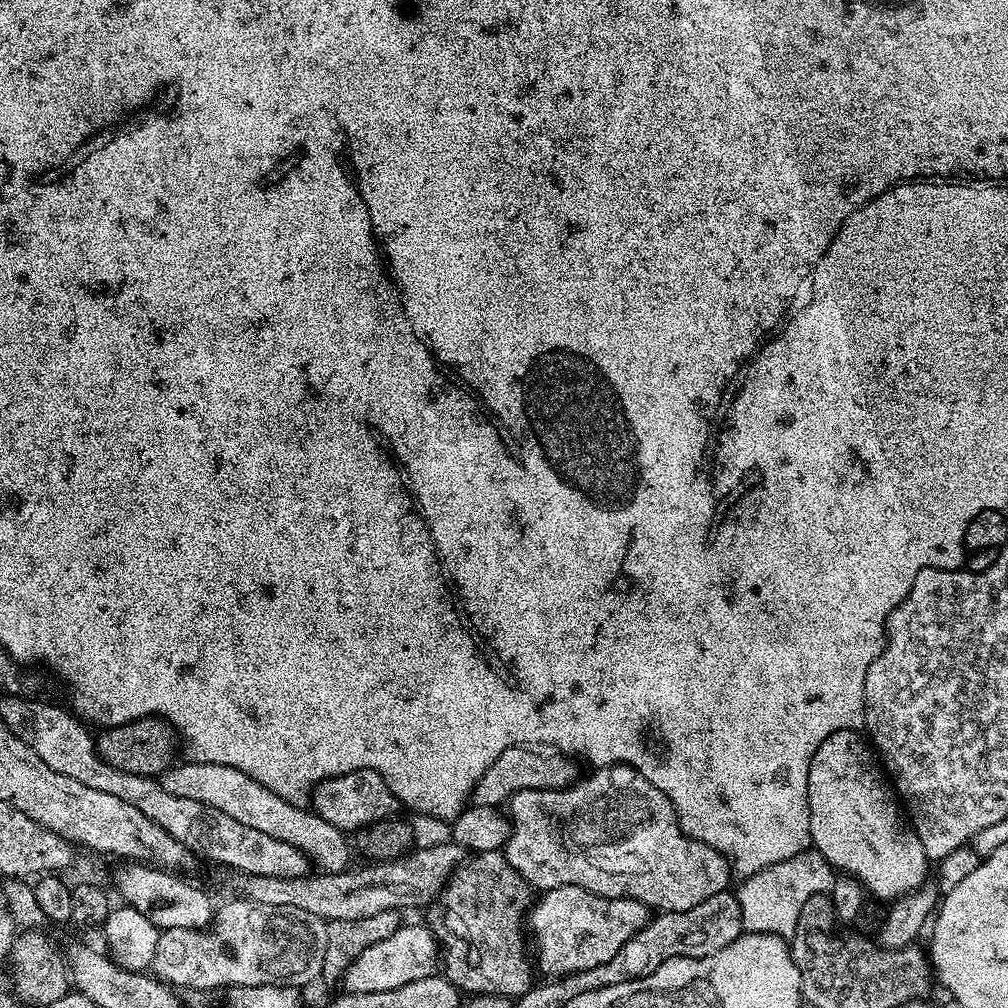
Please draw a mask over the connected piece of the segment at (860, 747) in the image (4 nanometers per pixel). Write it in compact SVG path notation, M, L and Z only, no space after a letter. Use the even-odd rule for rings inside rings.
M838 730L814 750L808 775L808 805L811 847L822 853L834 869L859 880L869 897L877 896L885 902L898 900L929 879L930 861L922 842L906 819L869 741L859 731Z

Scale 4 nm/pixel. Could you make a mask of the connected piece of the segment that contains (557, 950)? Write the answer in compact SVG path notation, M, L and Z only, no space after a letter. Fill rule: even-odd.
M558 886L557 888L547 889L544 896L531 905L530 911L526 916L526 928L530 933L530 940L536 943L536 956L534 952L534 964L538 969L539 975L544 978L559 978L561 976L573 976L576 972L592 970L594 966L602 966L602 962L610 962L618 950L634 934L643 930L650 919L650 909L645 904L630 898L606 898L590 894L578 886Z

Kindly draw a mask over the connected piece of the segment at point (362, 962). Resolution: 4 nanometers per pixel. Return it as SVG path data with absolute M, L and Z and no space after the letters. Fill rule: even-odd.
M408 924L396 928L382 942L374 942L362 954L354 958L354 962L344 971L342 981L345 993L374 994L382 990L398 990L398 986L406 986L406 982L418 982L418 978L430 978L437 975L436 940L428 928L420 924Z

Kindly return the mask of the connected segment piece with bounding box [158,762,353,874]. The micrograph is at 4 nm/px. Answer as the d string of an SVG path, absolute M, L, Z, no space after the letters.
M177 762L159 776L162 790L175 794L178 798L191 798L193 802L214 806L214 810L222 810L222 814L242 822L242 826L251 826L254 830L270 834L272 838L290 842L290 846L308 857L315 867L317 864L321 873L343 872L349 867L348 859L353 852L349 837L340 829L330 826L330 822L326 822L315 812L307 807L298 808L297 803L266 790L264 786L254 782L254 778L242 774L242 770L234 770L234 766L187 763Z

